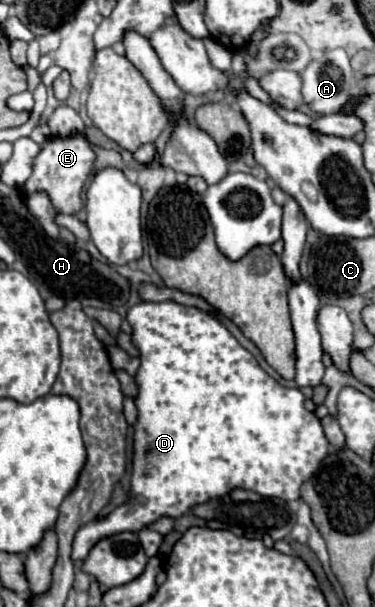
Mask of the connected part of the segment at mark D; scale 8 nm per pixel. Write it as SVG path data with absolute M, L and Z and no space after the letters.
M141 301L127 311L127 321L133 331L131 341L139 349L131 493L127 503L77 531L71 559L85 559L101 537L123 531L137 533L161 517L177 519L193 505L223 497L237 487L283 501L299 499L303 481L317 471L329 449L319 419L303 405L303 393L299 389L281 387L213 315L203 313L197 307L185 307L175 301Z

